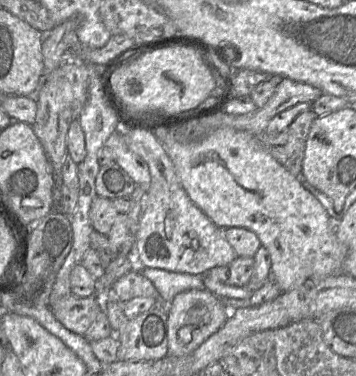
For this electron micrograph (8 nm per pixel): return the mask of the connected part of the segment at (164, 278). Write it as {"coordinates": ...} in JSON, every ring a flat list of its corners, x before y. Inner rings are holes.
{"coordinates":[[150,267,141,269,141,273,152,282,160,295,160,301,166,306,180,292,190,289,206,289,201,274,177,273]]}

